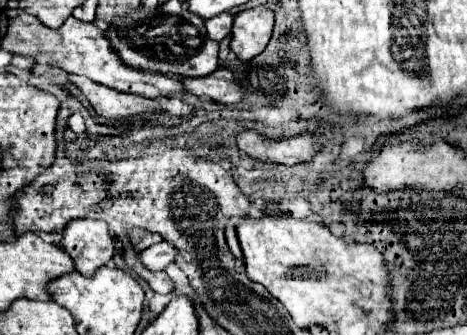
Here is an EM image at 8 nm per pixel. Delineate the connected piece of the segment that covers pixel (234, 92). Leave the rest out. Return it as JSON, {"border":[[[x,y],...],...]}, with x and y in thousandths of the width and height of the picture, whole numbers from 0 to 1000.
{"border":[[[463,206],[454,224],[424,236],[394,236],[394,230],[381,236],[394,254],[394,266],[420,290],[450,290],[454,301],[475,313],[501,313],[518,296],[518,272],[501,248],[497,212],[488,206]]]}

